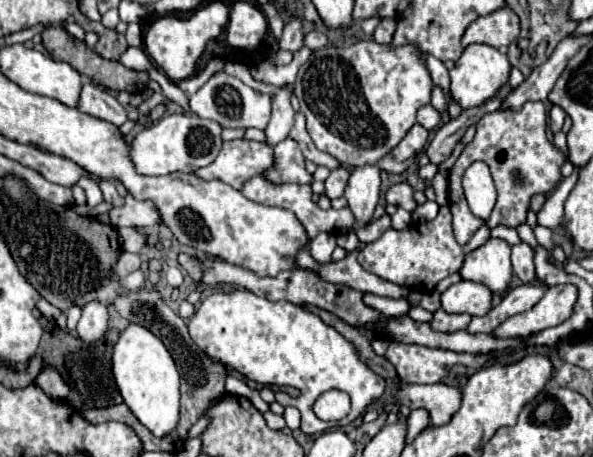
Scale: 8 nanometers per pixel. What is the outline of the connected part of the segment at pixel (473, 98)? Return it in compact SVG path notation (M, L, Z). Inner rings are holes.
M470 44L464 48L462 56L456 60L456 66L450 70L450 92L452 98L462 106L462 108L472 108L476 104L484 104L496 92L508 82L510 76L510 62L506 54L502 54L498 48L488 46L488 44Z

